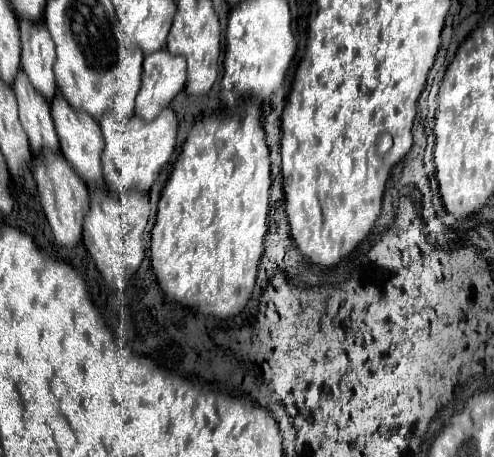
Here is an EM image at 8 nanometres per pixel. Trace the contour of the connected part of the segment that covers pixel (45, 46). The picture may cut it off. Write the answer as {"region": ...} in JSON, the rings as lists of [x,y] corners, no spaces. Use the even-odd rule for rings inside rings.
{"region":[[[20,19],[22,37],[22,69],[30,77],[30,83],[50,101],[56,95],[56,81],[52,65],[56,59],[56,47],[44,21]]]}

